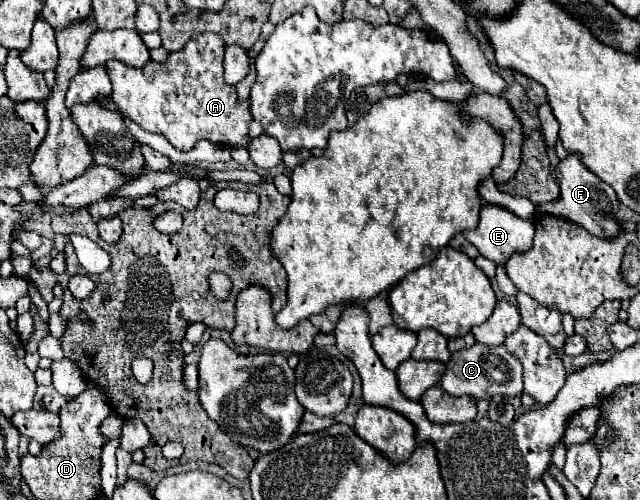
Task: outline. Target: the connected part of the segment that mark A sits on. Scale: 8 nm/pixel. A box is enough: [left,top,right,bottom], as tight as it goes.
[106,33,254,151]

